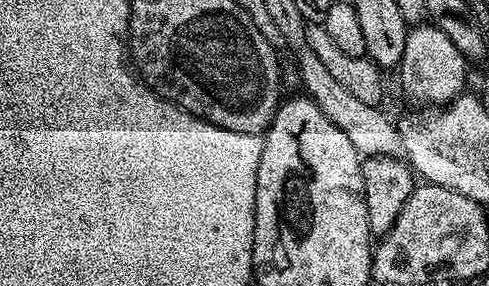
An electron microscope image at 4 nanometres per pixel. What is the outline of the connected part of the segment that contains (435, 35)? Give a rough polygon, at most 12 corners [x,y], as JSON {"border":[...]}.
{"border":[[431,23],[406,39],[400,85],[424,107],[465,92],[464,56]]}

